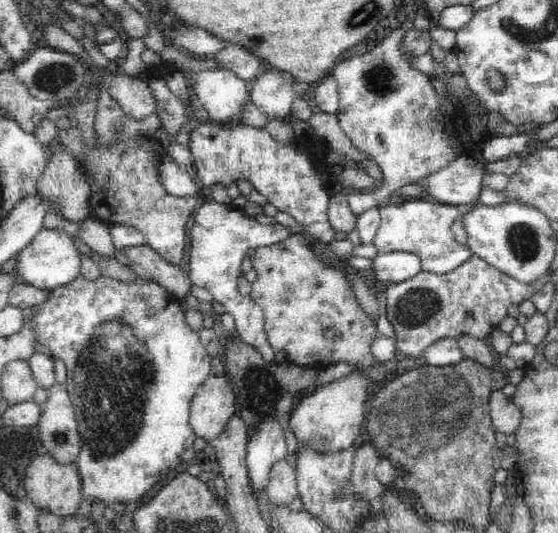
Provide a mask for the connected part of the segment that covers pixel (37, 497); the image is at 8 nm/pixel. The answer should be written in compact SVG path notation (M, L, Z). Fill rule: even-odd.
M39 454L27 467L23 492L35 504L38 510L49 510L60 516L70 516L77 513L81 501L81 476L77 473L76 462L63 465L57 463L53 456Z

